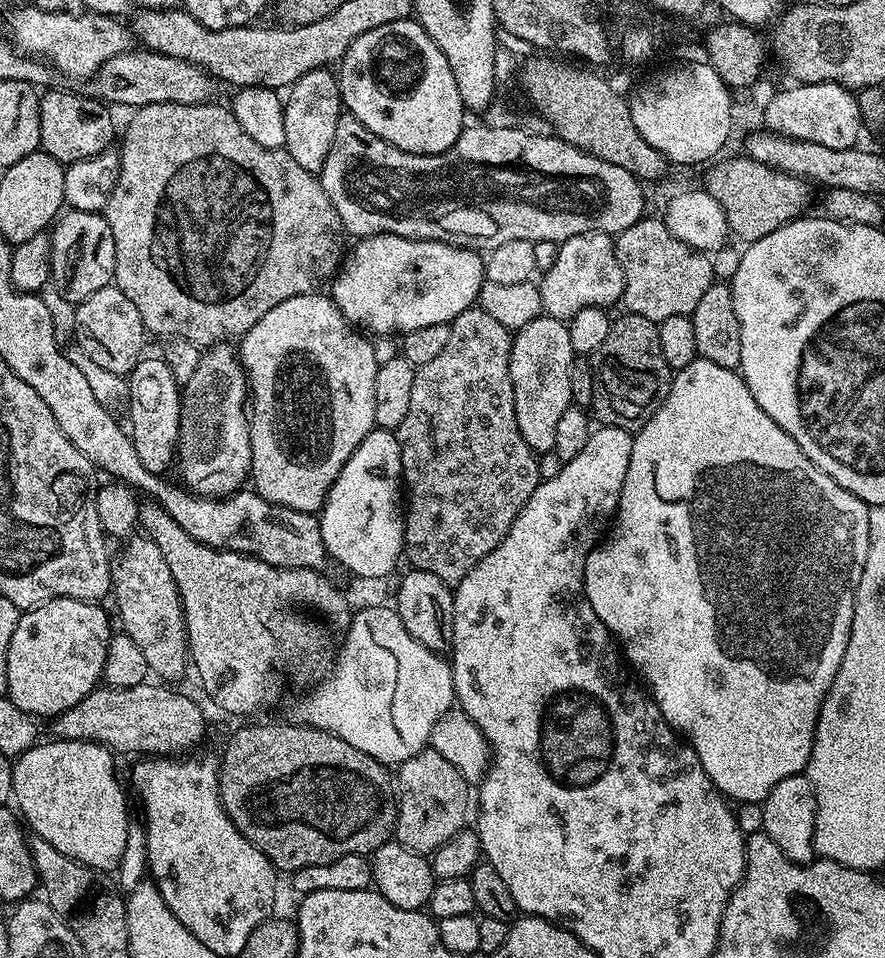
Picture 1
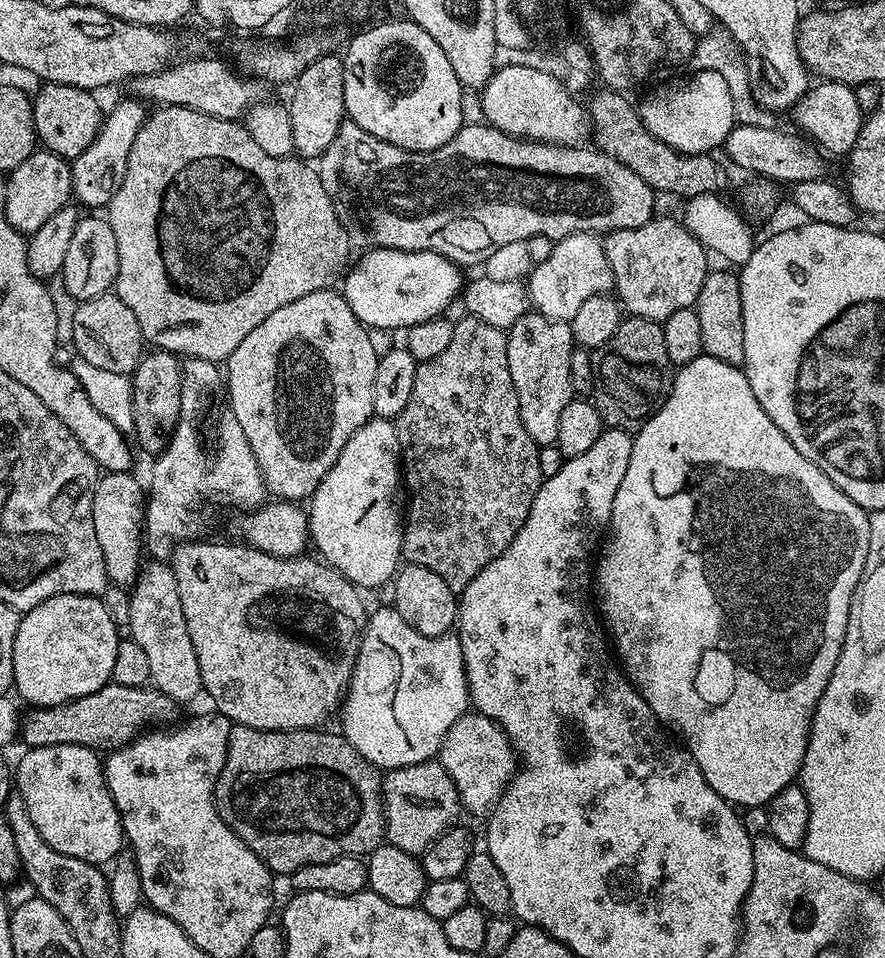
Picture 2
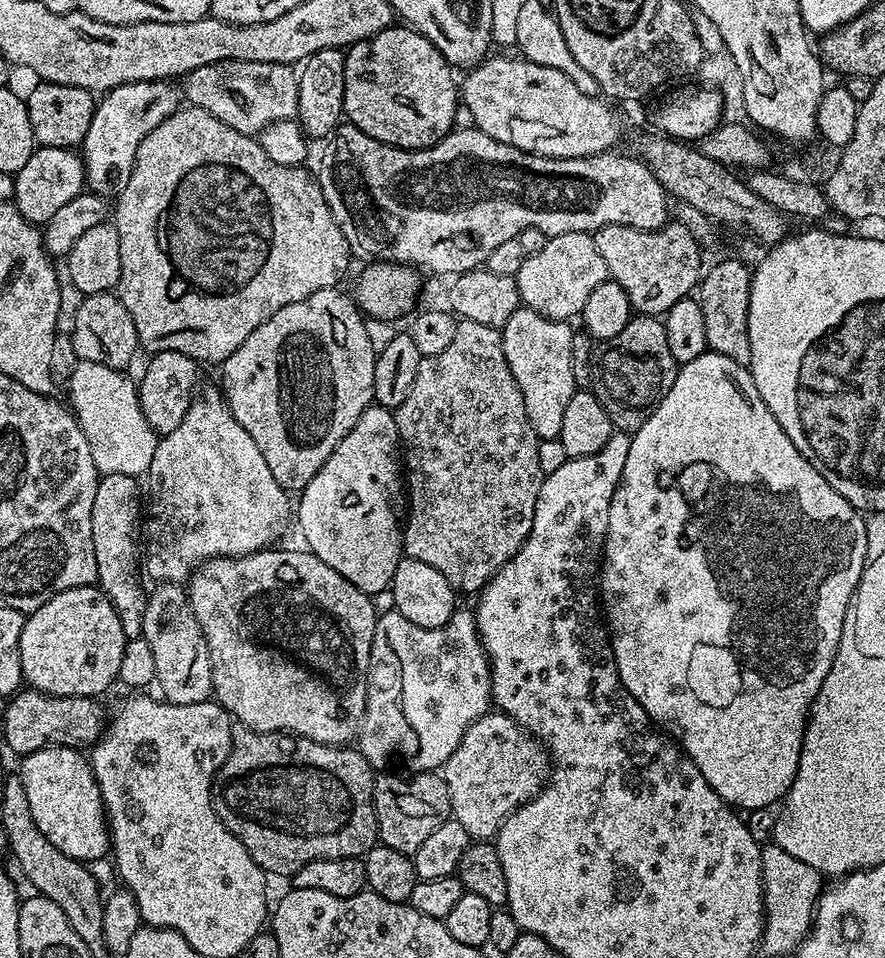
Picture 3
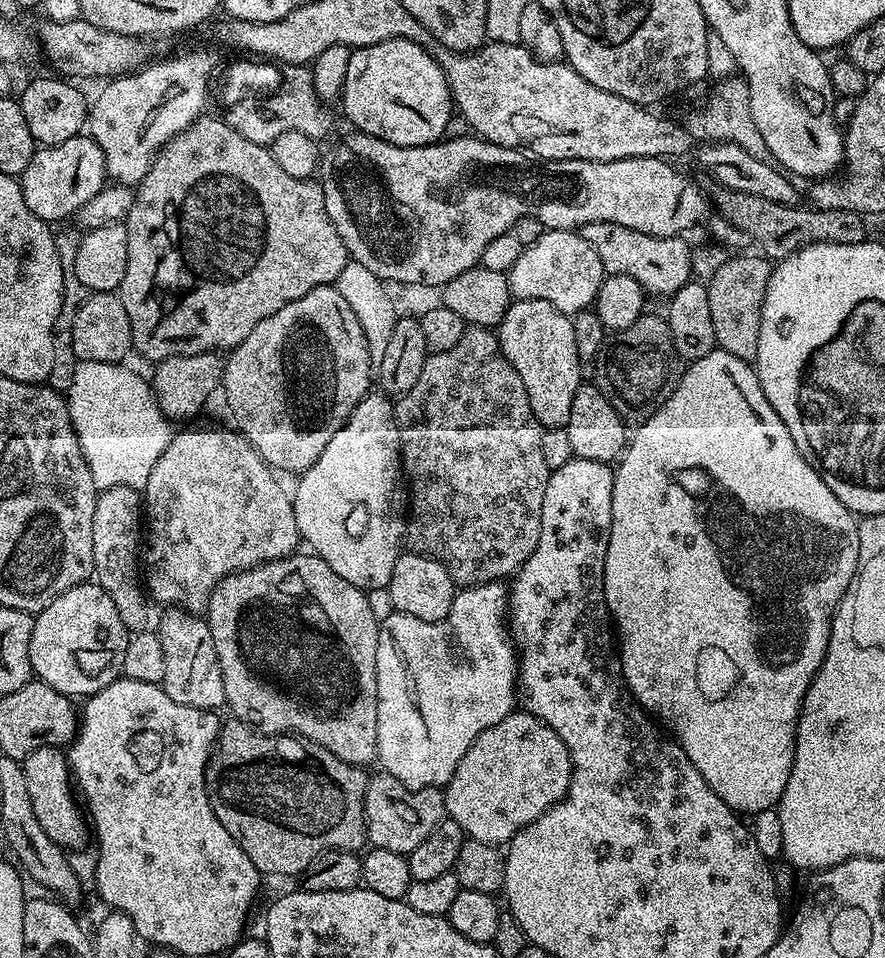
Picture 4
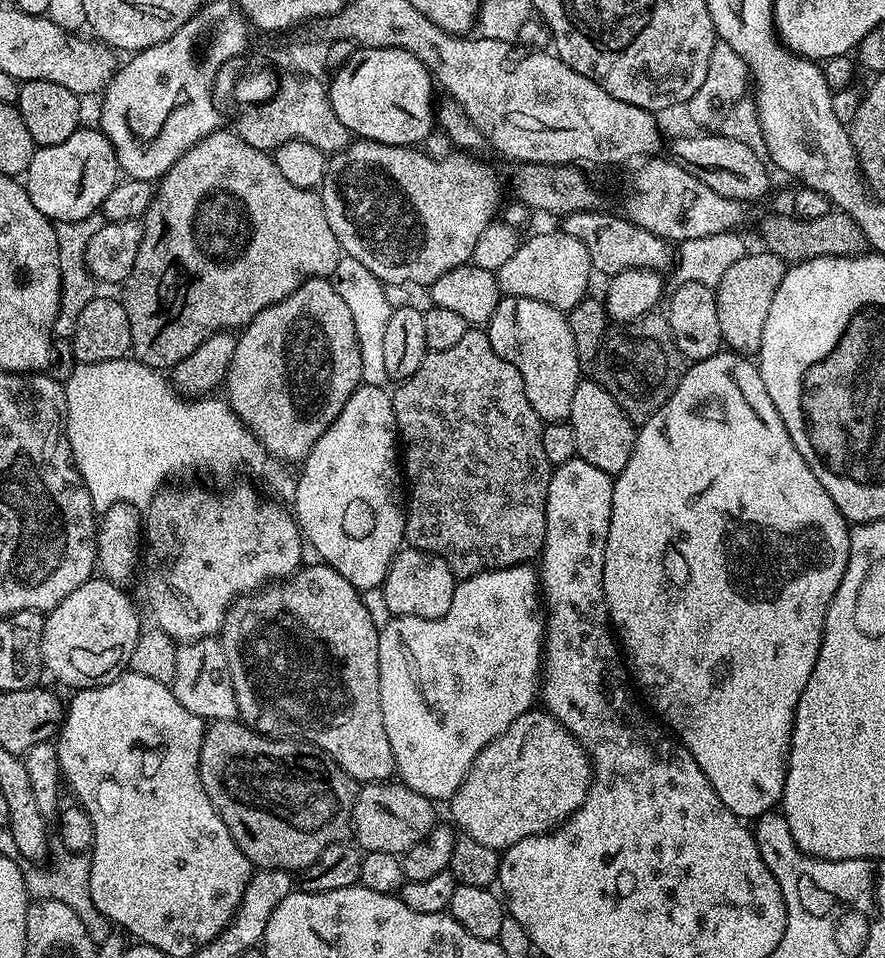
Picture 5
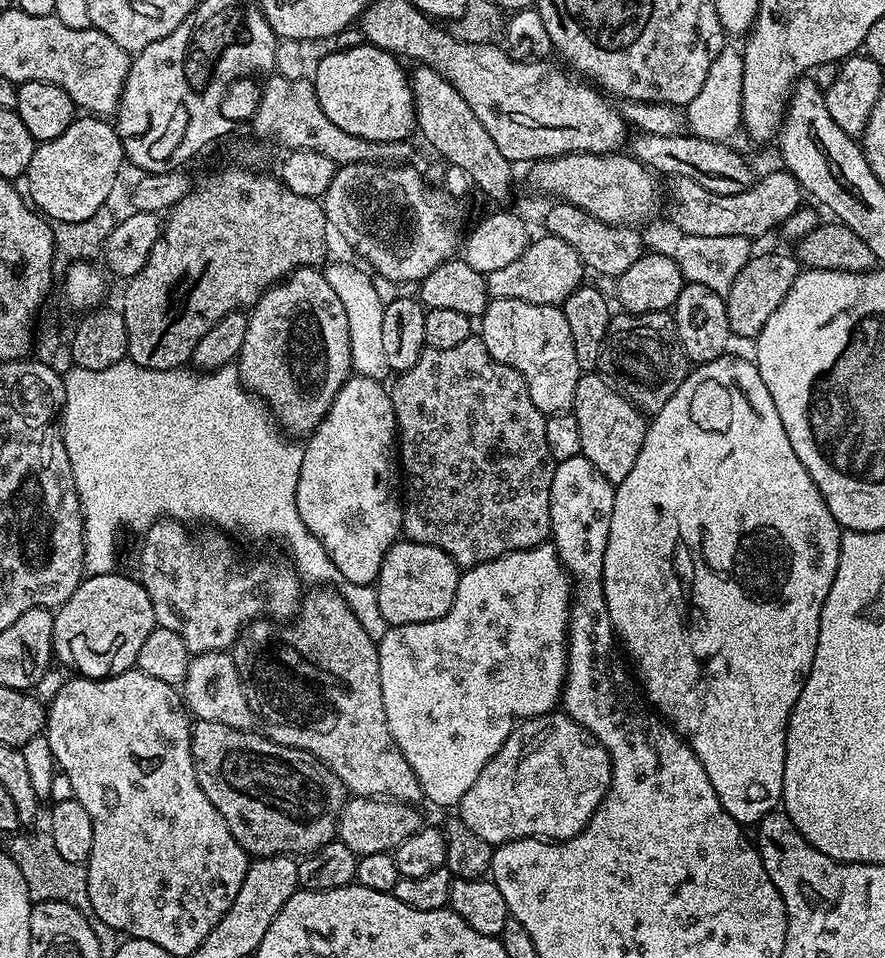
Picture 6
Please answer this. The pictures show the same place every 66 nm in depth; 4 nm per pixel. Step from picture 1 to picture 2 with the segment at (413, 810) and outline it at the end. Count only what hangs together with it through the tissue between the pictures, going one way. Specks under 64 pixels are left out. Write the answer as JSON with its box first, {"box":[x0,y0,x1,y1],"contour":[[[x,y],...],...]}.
{"box":[382,759,462,857],"contour":[[[439,759],[418,762],[414,766],[402,766],[385,771],[382,776],[384,790],[384,831],[387,843],[398,846],[398,850],[406,850],[411,856],[419,857],[437,838],[457,823],[462,816],[460,795],[454,786],[454,778],[446,774]]]}

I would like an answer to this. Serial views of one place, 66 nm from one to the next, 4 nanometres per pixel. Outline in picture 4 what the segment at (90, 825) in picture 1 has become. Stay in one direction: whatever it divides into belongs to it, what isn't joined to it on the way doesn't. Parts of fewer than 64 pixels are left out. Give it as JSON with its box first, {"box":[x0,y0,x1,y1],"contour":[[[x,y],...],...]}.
{"box":[22,748,90,850],"contour":[[[39,748],[31,752],[22,763],[26,770],[26,786],[34,801],[34,818],[38,818],[38,826],[42,826],[48,837],[65,850],[80,848],[87,840],[89,843],[90,824],[74,795],[74,777],[68,766],[67,755],[60,748]]]}

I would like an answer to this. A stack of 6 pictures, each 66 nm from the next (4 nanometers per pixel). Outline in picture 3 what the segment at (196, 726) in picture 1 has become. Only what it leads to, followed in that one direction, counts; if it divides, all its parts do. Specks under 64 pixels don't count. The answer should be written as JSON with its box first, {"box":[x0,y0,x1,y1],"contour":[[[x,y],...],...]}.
{"box":[2,690,106,758],"contour":[[[20,690],[8,700],[6,706],[6,718],[2,721],[4,728],[4,740],[12,752],[17,752],[20,758],[29,756],[31,752],[37,752],[43,748],[74,748],[87,749],[96,743],[104,734],[106,727],[106,712],[100,705],[99,699],[91,696],[51,696],[45,692],[35,690]]]}

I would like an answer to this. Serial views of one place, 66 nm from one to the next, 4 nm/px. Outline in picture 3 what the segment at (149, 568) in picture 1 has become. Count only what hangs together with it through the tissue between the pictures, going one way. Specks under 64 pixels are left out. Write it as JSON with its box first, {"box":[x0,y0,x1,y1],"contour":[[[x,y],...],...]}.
{"box":[142,582,212,704],"contour":[[[160,582],[155,587],[147,593],[142,638],[150,642],[150,651],[154,653],[155,683],[160,684],[159,695],[170,704],[197,704],[207,700],[212,696],[208,643],[188,604],[188,593],[179,584]]]}

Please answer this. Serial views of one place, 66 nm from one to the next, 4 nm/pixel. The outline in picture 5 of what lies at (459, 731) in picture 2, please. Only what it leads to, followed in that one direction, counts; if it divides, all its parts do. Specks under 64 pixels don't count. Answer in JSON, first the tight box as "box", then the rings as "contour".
{"box":[450,710,592,850],"contour":[[[533,710],[514,718],[514,722],[510,722],[510,726],[501,736],[494,738],[494,742],[490,742],[480,751],[478,758],[472,763],[471,770],[466,774],[462,786],[458,786],[458,790],[452,795],[450,801],[452,817],[450,820],[463,835],[474,838],[474,842],[482,842],[482,846],[503,850],[514,846],[514,842],[522,842],[522,838],[527,836],[542,836],[559,828],[582,806],[592,785],[592,778],[592,760],[588,757],[588,751],[576,741],[574,734],[570,734],[570,730],[566,730],[566,726],[562,726],[562,722],[558,722],[550,713],[543,710]]]}

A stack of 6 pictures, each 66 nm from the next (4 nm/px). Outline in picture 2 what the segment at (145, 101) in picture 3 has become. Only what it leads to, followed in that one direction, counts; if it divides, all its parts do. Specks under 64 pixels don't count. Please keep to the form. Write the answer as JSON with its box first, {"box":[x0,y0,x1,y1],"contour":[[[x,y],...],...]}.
{"box":[72,98,146,209],"contour":[[[127,98],[112,109],[107,109],[106,115],[101,119],[100,132],[86,146],[82,154],[78,154],[72,165],[72,195],[85,209],[103,209],[114,198],[114,194],[122,186],[126,162],[130,158],[130,146],[134,146],[134,138],[138,134],[140,125],[146,119],[145,105],[139,99]]]}

